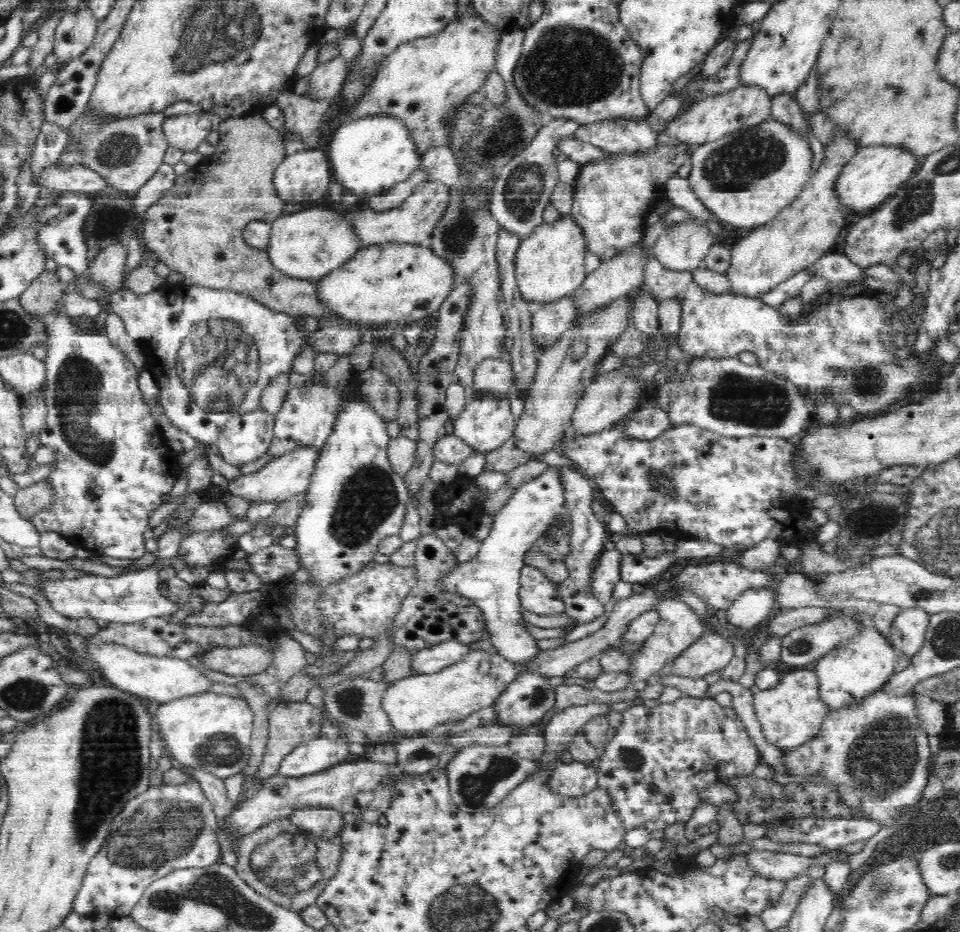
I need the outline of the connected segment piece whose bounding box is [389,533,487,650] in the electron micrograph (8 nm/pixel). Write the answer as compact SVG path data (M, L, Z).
M432 533L420 535L416 542L415 557L416 584L409 590L409 596L404 600L401 612L396 614L392 626L389 627L398 641L396 647L404 645L420 650L452 639L465 643L480 640L482 632L487 630L483 611L466 596L449 592L443 586L444 580L454 575L455 569L461 566L458 556Z

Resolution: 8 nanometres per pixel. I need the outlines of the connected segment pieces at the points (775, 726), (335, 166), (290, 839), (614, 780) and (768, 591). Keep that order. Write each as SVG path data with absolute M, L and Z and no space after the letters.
M813 665L790 672L776 687L753 695L752 708L764 738L785 753L799 751L812 743L820 734L827 716L825 706L819 701L819 686Z
M385 117L339 124L328 137L325 153L332 179L360 200L384 195L396 184L406 181L421 162L402 124Z
M278 820L247 834L235 854L237 863L233 867L249 888L276 906L299 912L315 904L323 891L321 885L336 874L342 847L340 839L320 844L304 838L289 820Z
M684 696L672 704L661 703L659 706L648 708L643 705L636 705L628 708L623 712L623 721L621 726L615 730L614 736L601 748L599 754L599 762L597 763L597 789L608 795L610 809L617 819L622 823L624 832L632 832L632 830L646 830L648 834L652 832L664 832L672 826L682 826L682 824L688 824L690 818L694 816L696 810L704 808L704 794L722 784L722 786L732 786L734 783L738 783L740 780L753 778L754 770L760 766L761 754L758 747L751 740L751 736L747 733L745 724L735 715L735 711L731 708L724 708L718 705L715 700L710 698L699 698Z
M771 586L748 589L726 609L724 617L732 626L748 631L776 613L775 604L775 593Z

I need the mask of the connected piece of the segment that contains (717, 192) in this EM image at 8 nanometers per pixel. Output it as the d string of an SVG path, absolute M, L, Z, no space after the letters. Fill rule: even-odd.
M774 120L764 127L744 132L740 137L732 136L695 147L688 155L691 174L687 180L692 195L706 207L715 220L720 221L720 224L736 226L736 230L766 227L799 199L812 180L810 169L813 154L810 146Z

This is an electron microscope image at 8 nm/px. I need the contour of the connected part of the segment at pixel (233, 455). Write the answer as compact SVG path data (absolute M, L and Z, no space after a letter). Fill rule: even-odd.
M261 409L234 416L223 426L214 450L234 468L244 468L266 456L272 448L275 415Z

